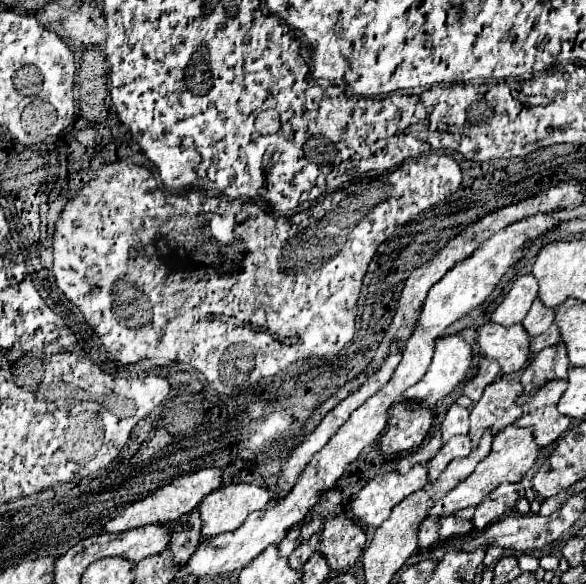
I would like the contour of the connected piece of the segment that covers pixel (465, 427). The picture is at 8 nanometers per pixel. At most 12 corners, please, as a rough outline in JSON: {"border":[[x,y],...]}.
{"border":[[453,404],[441,424],[443,442],[469,432],[469,410]]}

